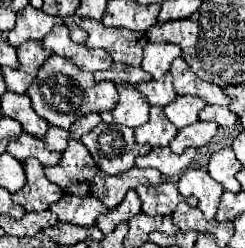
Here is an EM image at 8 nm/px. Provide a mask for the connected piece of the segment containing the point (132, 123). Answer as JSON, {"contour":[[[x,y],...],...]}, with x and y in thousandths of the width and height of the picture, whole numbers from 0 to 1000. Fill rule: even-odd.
{"contour":[[[482,339],[473,355],[482,355],[482,379],[490,379],[490,411],[449,452],[457,492],[522,508],[522,516],[563,516],[563,508],[596,500],[612,419],[604,419],[596,387],[563,363],[563,347],[547,347],[547,339]]]}

